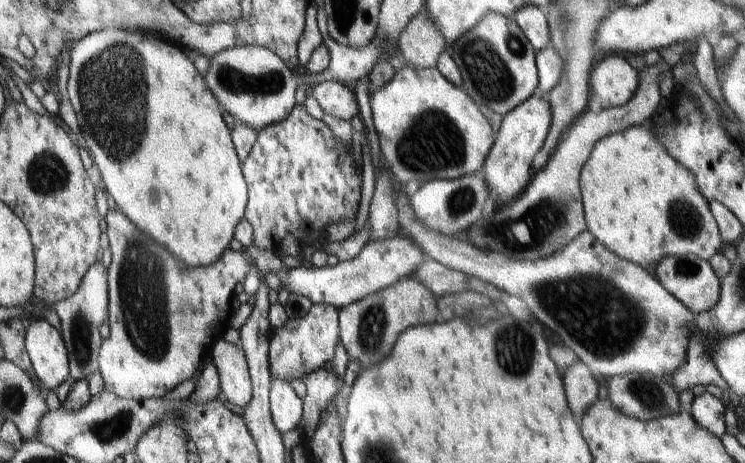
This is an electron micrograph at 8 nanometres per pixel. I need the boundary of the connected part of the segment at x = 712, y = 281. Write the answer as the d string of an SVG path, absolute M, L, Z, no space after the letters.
M696 255L666 256L660 260L660 264L656 264L655 274L655 279L694 314L710 310L719 302L720 279L714 274L710 263Z

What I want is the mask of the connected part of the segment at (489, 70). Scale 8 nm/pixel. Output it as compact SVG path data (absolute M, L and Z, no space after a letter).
M492 11L488 12L474 28L462 34L445 52L450 54L452 60L458 65L458 70L460 70L463 78L461 89L477 105L484 105L502 117L536 94L539 76L534 47L530 44L528 38L526 38L522 29L516 24L516 21L508 16Z

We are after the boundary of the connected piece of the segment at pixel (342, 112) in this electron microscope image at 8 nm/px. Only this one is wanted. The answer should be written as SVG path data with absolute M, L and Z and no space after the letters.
M326 80L316 83L312 88L312 96L320 108L333 117L350 122L360 116L356 96L352 86L342 84L336 80Z

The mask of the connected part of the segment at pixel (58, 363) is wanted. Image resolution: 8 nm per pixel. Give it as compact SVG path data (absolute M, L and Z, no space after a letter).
M44 319L30 322L25 334L28 353L36 382L45 390L58 388L69 380L68 353L59 330Z

